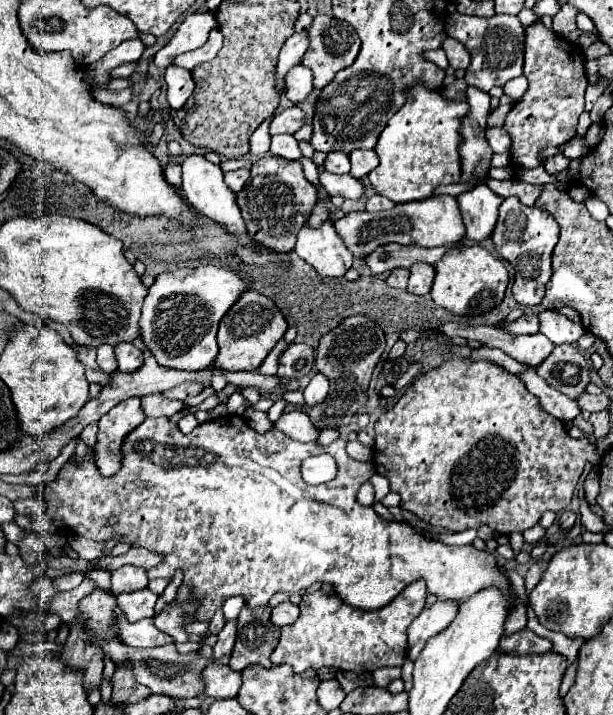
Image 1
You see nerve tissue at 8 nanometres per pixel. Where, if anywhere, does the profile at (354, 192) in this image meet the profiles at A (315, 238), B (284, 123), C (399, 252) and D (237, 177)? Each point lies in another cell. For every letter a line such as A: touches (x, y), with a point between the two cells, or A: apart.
A: apart
B: apart
C: apart
D: apart

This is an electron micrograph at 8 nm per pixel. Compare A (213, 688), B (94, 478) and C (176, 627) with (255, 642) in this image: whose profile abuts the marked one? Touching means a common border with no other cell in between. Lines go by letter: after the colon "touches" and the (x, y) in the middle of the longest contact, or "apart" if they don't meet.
A: touches (233, 669)
B: touches (255, 607)
C: apart

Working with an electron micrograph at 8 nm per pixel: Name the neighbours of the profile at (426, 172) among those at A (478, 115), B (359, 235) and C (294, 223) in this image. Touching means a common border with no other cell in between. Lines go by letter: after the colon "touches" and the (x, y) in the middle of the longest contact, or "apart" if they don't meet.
A: touches (462, 140)
B: touches (414, 200)
C: apart

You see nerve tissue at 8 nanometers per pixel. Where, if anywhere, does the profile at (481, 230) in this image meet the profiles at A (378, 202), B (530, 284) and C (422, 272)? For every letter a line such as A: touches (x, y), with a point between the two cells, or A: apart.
A: apart
B: touches (497, 217)
C: apart

